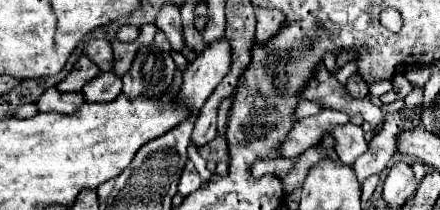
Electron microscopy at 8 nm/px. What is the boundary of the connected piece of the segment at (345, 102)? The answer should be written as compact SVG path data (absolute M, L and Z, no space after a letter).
M322 63L322 67L316 67L316 77L312 77L306 83L306 87L300 91L300 97L322 105L322 109L344 111L350 117L362 115L364 121L368 121L372 127L376 127L384 121L384 113L376 103L372 103L368 97L366 99L350 97L346 93L346 89L342 87L342 83L338 83L336 77L332 77L328 73L324 63Z

